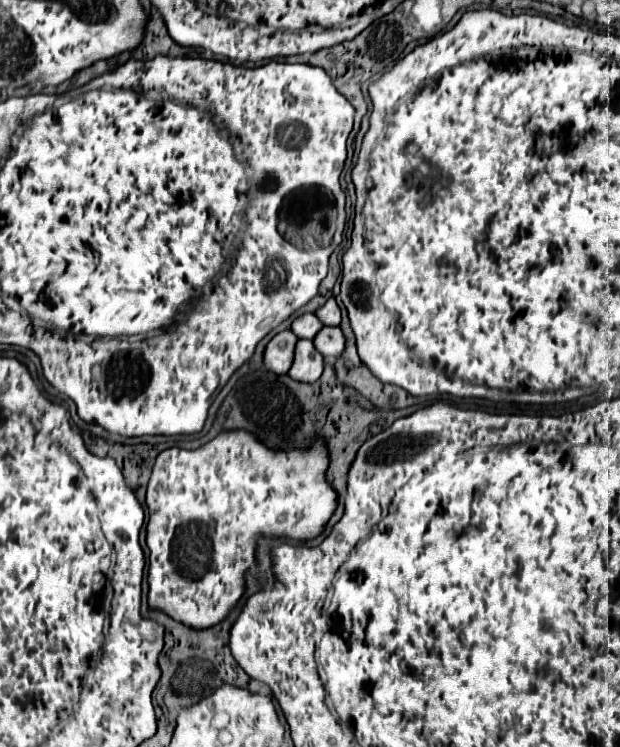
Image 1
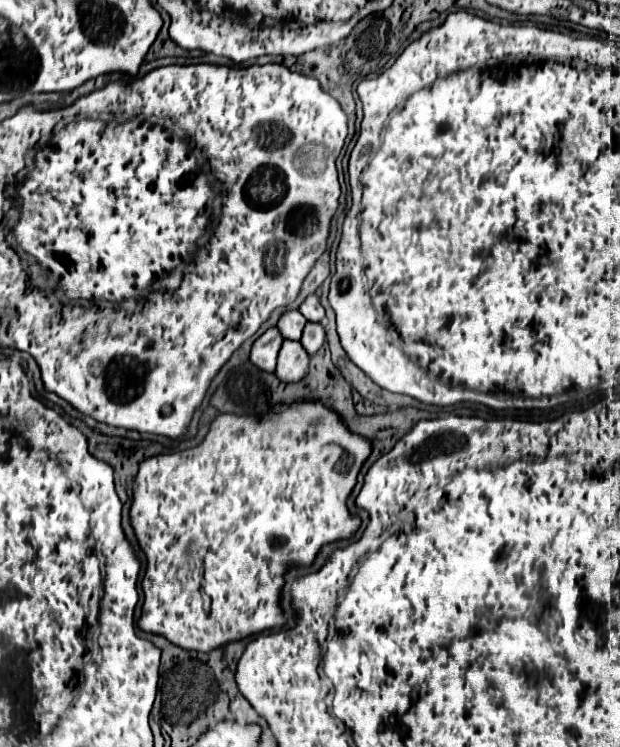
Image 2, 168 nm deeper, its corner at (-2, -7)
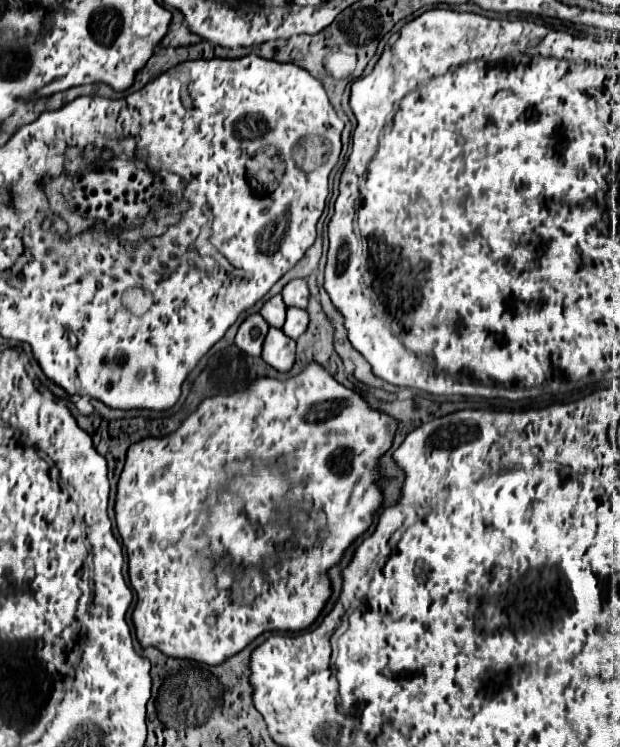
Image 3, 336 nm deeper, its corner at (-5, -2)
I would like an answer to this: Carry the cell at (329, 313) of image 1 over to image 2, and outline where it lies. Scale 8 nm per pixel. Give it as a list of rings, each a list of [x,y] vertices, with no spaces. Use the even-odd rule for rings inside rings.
[[[308,295],[308,297],[300,303],[298,311],[300,311],[308,321],[320,321],[320,319],[324,319],[324,307],[320,305],[320,301],[318,301],[316,295]]]

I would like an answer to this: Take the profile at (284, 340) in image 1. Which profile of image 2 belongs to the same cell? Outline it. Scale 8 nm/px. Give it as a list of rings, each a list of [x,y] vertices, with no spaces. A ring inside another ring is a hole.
[[[276,327],[266,329],[266,331],[252,343],[250,361],[252,361],[256,367],[260,367],[262,371],[272,373],[274,367],[276,367],[276,355],[278,355],[278,351],[280,351],[280,343],[282,343],[280,331],[278,331]]]

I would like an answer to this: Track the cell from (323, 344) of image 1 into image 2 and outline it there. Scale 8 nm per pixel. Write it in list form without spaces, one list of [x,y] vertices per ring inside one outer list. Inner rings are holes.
[[[306,321],[304,329],[302,329],[300,345],[302,345],[310,355],[314,355],[314,353],[322,347],[324,339],[326,339],[326,333],[324,333],[322,325],[320,325],[320,323],[310,323],[310,321]]]

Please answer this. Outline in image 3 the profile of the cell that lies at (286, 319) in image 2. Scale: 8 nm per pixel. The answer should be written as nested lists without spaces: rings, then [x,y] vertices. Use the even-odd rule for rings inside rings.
[[[273,296],[261,310],[261,316],[269,322],[269,326],[273,328],[283,328],[285,322],[285,312],[287,312],[287,304],[283,302],[281,296]]]

